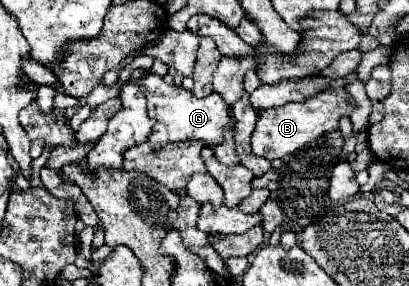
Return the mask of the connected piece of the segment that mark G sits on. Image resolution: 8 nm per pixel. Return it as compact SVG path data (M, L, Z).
M148 72L140 86L146 90L148 100L148 116L156 120L152 132L150 132L150 146L168 144L168 142L182 142L182 140L204 140L206 146L214 148L224 140L224 128L226 124L234 124L234 118L226 114L226 102L220 94L212 92L206 98L196 98L190 90L176 86L174 82L164 82L162 76L156 76Z

